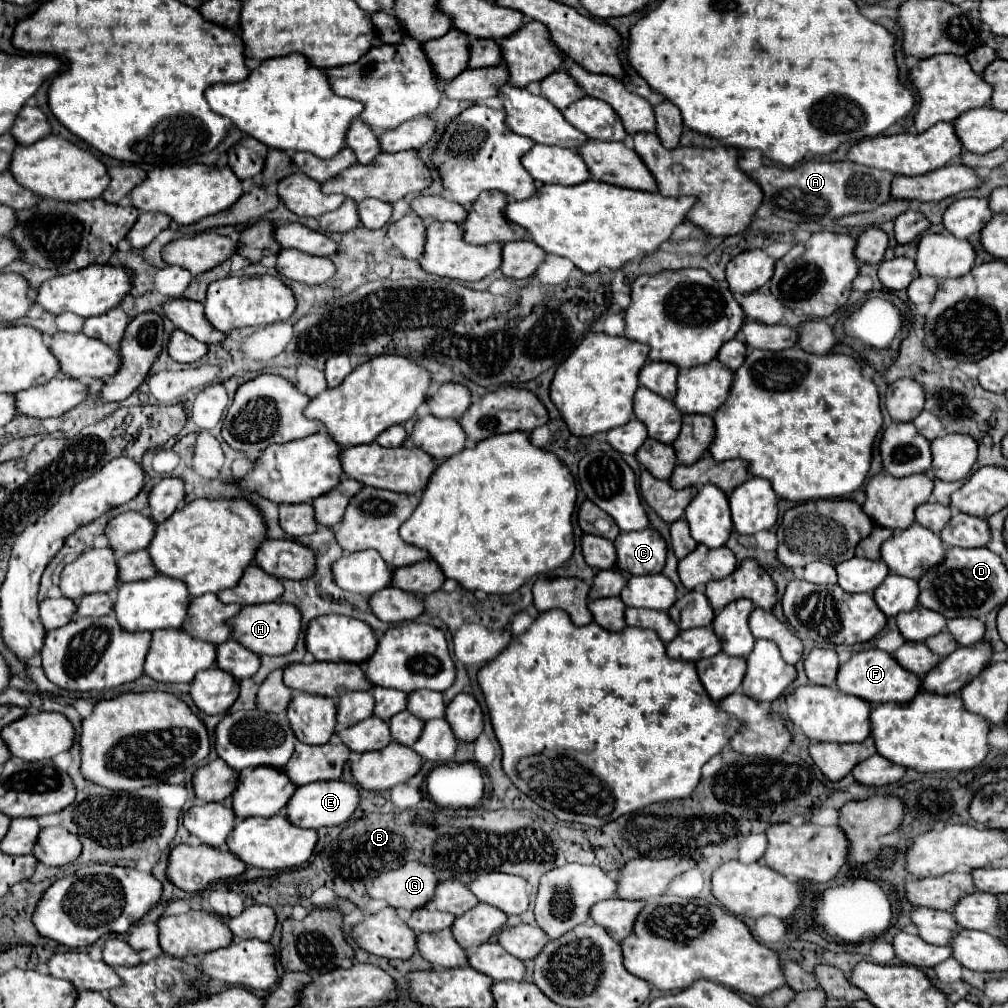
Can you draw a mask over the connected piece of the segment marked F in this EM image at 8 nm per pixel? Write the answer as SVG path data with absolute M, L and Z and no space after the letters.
M867 649L867 651L855 653L847 663L839 665L837 679L835 679L835 685L841 693L855 695L867 703L887 703L887 701L909 703L913 695L919 693L919 683L921 679L901 669L901 665L897 665L897 661L889 657L889 653L879 651L879 649Z

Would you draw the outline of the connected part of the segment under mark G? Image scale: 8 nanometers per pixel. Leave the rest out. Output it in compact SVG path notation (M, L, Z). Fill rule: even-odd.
M411 861L373 879L369 895L373 899L385 899L395 909L401 907L407 911L415 911L425 907L435 897L435 889L435 873L427 865Z

